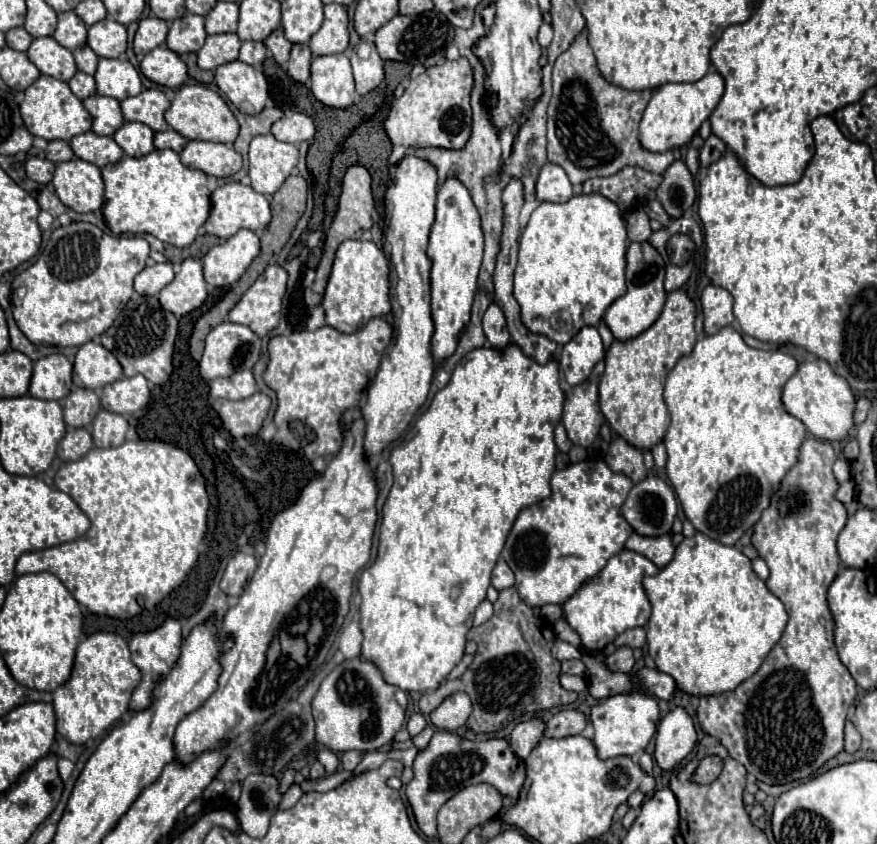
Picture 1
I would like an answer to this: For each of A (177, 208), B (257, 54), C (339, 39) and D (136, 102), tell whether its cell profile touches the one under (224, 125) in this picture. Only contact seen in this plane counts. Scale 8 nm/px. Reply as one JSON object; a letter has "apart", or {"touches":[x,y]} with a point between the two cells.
{"A":"apart","B":"apart","C":"apart","D":{"touches":[164,116]}}

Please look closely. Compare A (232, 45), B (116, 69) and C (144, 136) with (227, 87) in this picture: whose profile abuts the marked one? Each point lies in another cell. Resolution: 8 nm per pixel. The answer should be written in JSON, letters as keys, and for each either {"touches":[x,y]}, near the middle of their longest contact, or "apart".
{"A":{"touches":[225,62]},"B":"apart","C":"apart"}

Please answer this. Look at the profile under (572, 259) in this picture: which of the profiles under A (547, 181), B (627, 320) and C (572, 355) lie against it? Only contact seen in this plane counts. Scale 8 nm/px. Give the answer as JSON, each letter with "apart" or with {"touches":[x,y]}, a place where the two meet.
{"A":{"touches":[557,202]},"B":{"touches":[624,283]},"C":{"touches":[578,332]}}

